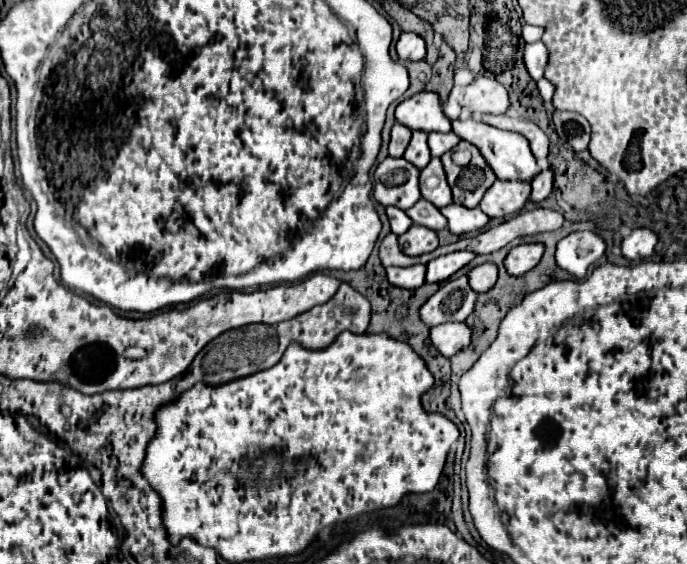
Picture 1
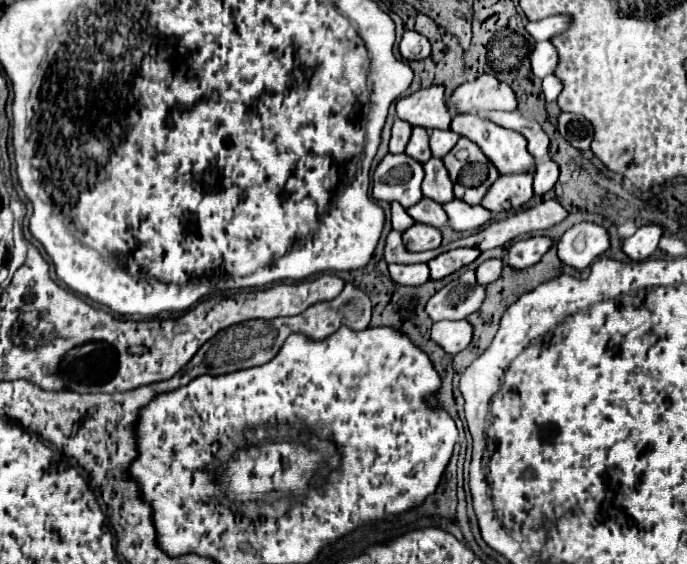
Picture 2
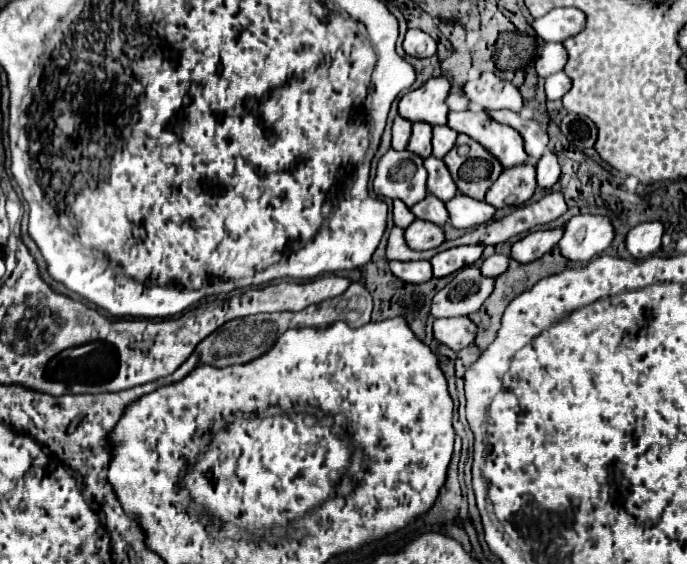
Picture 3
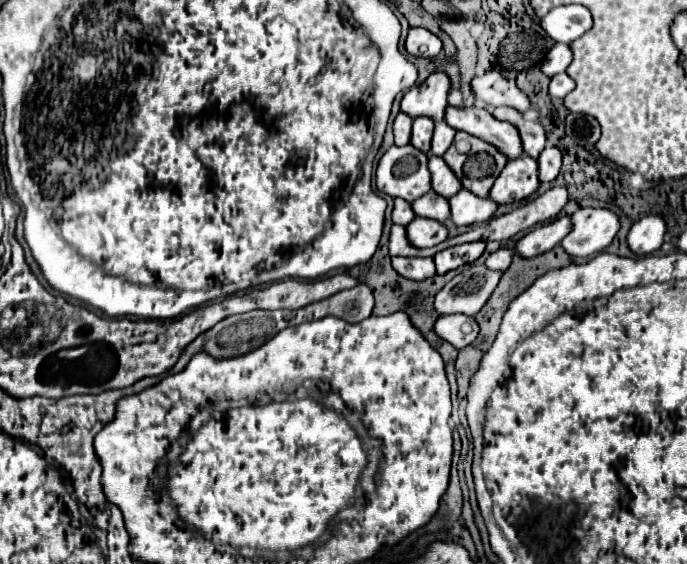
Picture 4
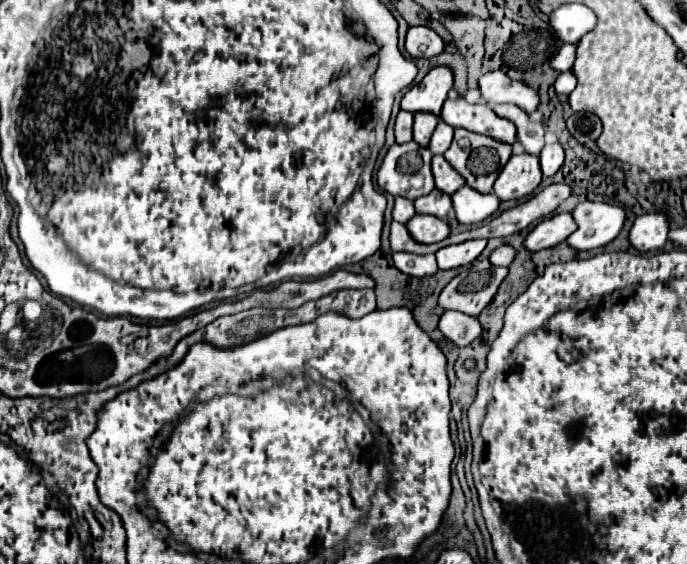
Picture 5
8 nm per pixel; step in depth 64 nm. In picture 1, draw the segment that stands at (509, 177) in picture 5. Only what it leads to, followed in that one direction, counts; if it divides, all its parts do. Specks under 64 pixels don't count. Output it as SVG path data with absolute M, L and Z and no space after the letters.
M496 180L484 194L480 208L490 218L504 218L520 212L530 198L530 182L520 180Z

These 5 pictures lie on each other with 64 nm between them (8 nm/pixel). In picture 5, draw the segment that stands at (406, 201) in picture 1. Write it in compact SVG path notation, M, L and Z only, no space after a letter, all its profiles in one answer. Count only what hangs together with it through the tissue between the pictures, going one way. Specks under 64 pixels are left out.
M414 140L406 144L392 144L378 170L380 188L392 196L404 196L410 200L432 192L436 186L430 160L432 152L418 146Z

